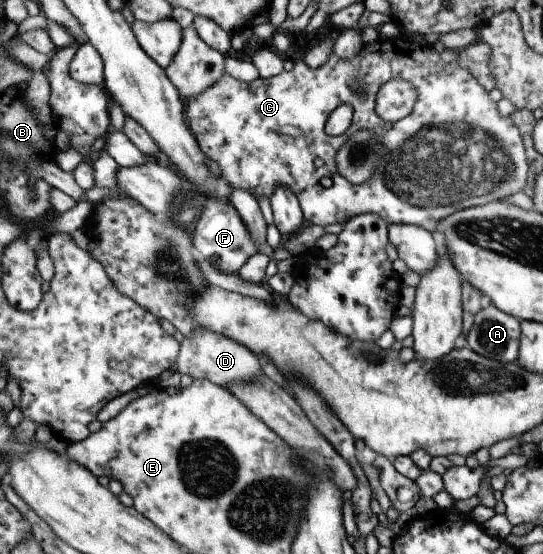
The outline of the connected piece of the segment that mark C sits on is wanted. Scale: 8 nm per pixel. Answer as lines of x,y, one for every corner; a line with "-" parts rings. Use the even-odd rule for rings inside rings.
380,36
380,38
372,44
364,45
364,48
351,61
340,59
339,56
332,52
328,60
318,69
310,69
303,61
294,62
294,69
284,71
282,74
272,78
260,77
254,82
244,82
234,78
231,74
224,75
216,84
213,84
210,89
206,89
202,94
190,97
186,101
186,115
188,116
189,125
196,132
197,139
201,147
210,159
217,162
219,168
225,175
226,180
234,189
242,189
251,192
256,198
267,196
272,200
280,186
288,187
299,198
303,213
306,220
313,224
327,227
340,223
347,223
355,216
367,213
378,213
390,225
393,224
411,224
424,227
430,231
434,224
438,224
443,218
446,218
450,213
460,209
474,208
484,203
492,201
500,201
509,194
522,191
527,177
527,158
523,147
521,136
518,129
514,126
508,117
502,118
496,110
496,105
488,98
488,93
476,82
473,76
467,69
463,69
460,62
457,60
457,50
444,49
442,52
436,52
431,45
418,45
410,38
405,37
388,38
-
395,78
403,78
410,81
416,89
416,100
411,108
411,113
402,120
390,122
384,120
377,112
377,96
380,87
386,84
389,80
-
359,81
361,83
361,91
356,92
353,89
353,83
-
348,103
354,107
352,124
349,129
341,135
332,136
326,132
326,127
329,122
330,115
341,104
-
362,129
373,130
377,132
377,137
385,144
388,152
392,152
391,157
384,166
377,167
377,171
373,177
364,184
355,185
350,182
338,169
336,158
338,152
348,139

